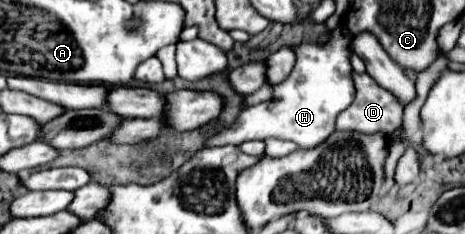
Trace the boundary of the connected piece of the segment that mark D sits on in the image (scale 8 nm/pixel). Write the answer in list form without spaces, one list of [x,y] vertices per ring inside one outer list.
[[[353,73],[353,81],[355,81],[357,95],[355,95],[353,105],[337,117],[337,131],[365,133],[365,135],[373,135],[373,133],[391,135],[393,131],[397,131],[403,123],[405,105],[391,91],[377,85],[377,81],[373,81],[373,77],[369,77],[367,73]]]

